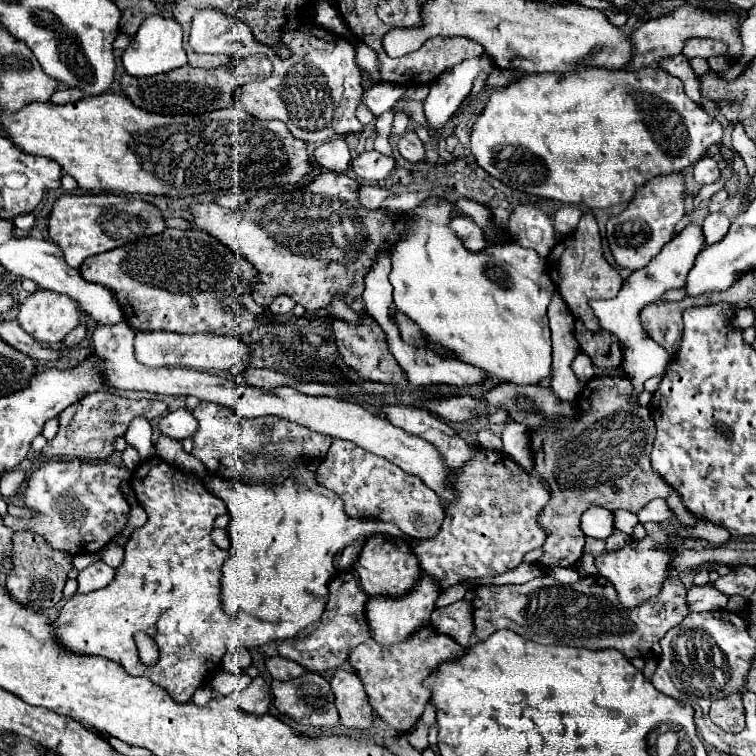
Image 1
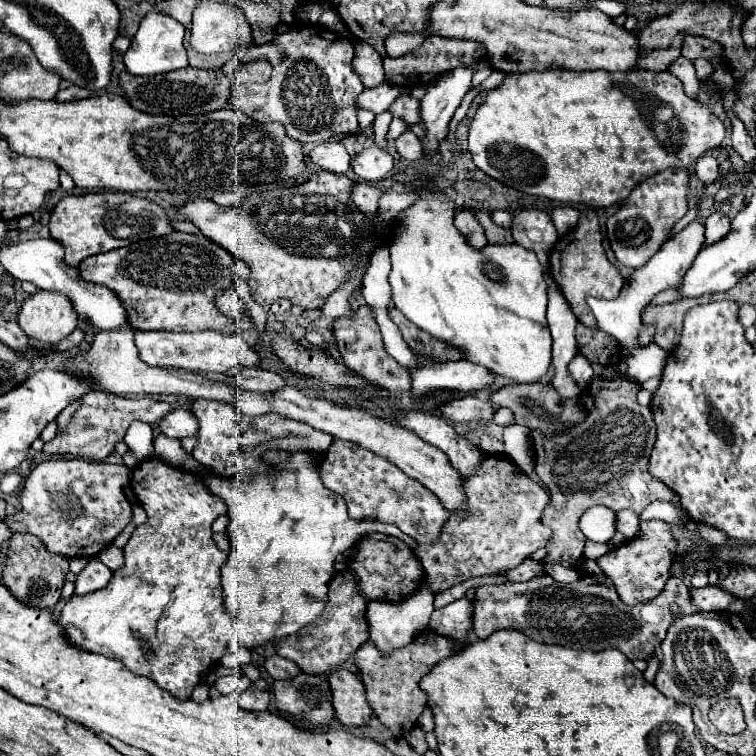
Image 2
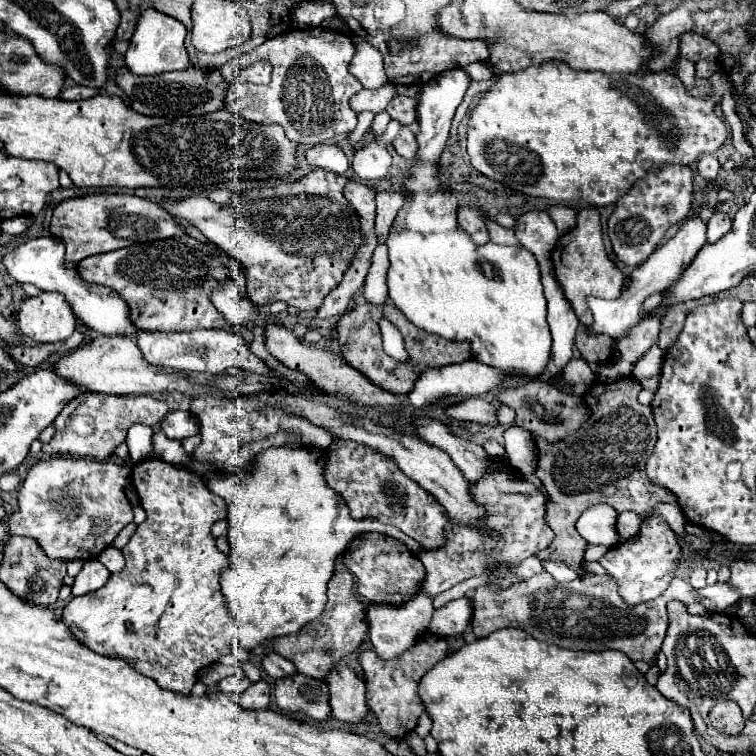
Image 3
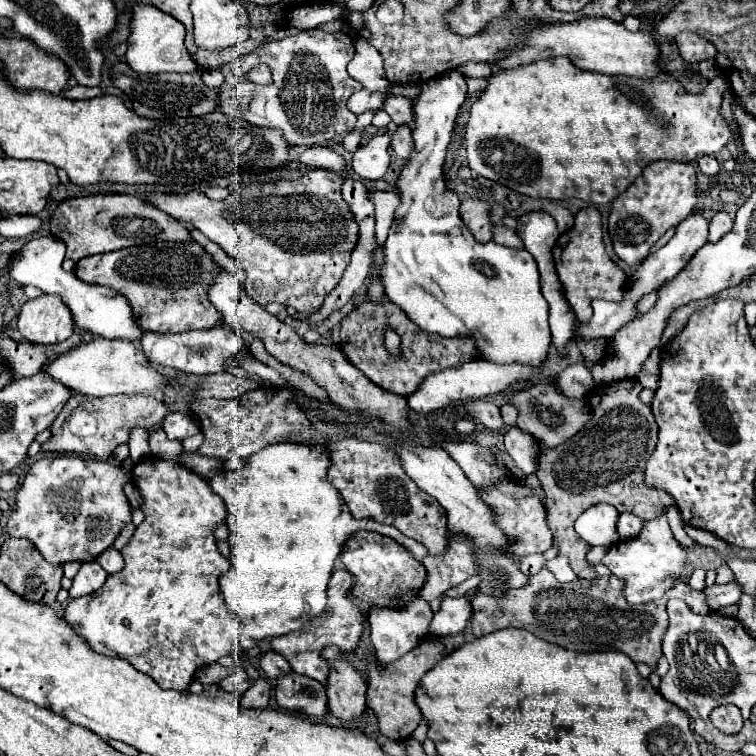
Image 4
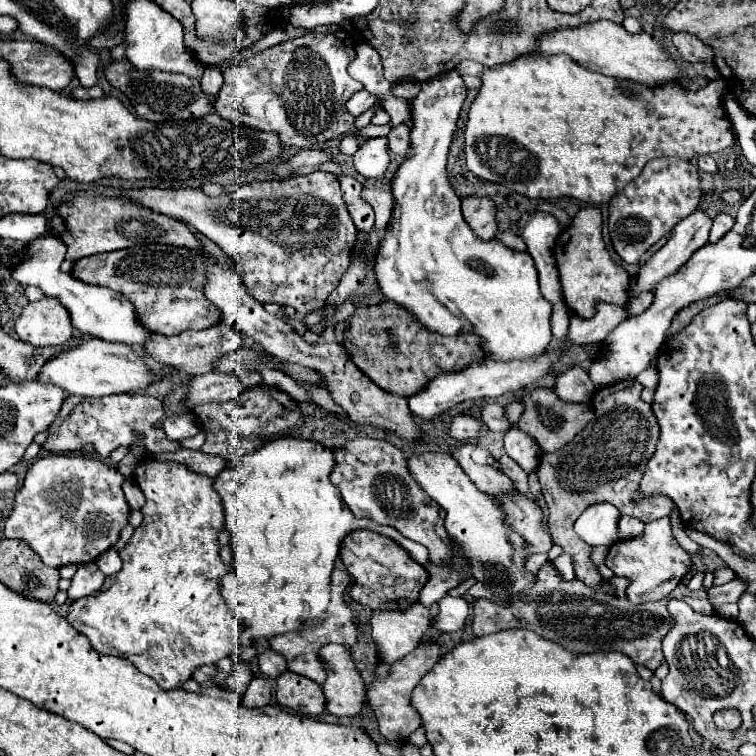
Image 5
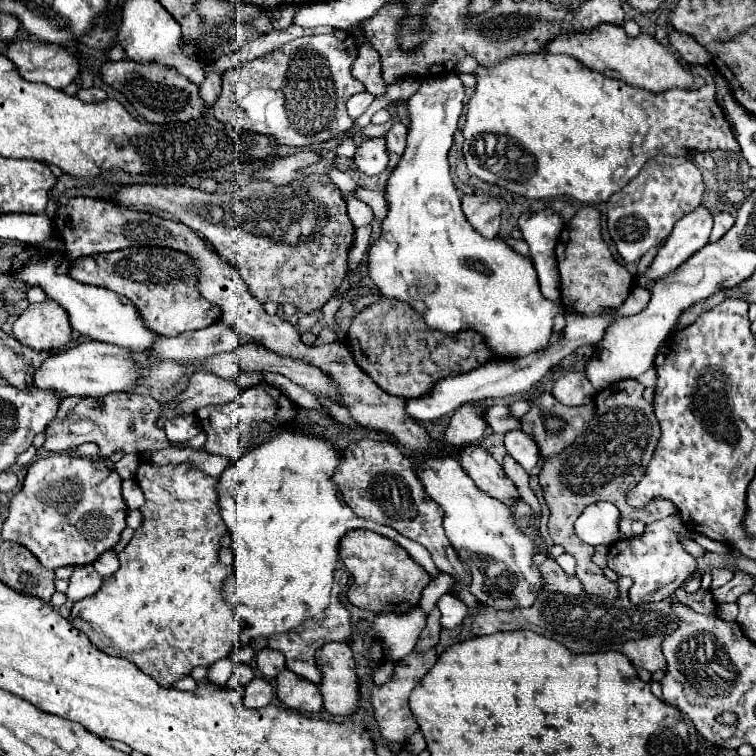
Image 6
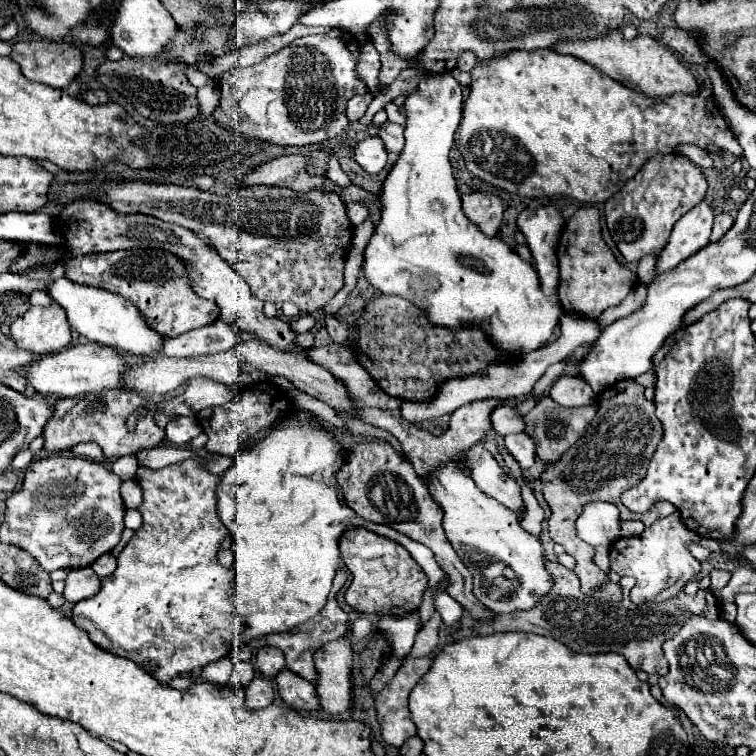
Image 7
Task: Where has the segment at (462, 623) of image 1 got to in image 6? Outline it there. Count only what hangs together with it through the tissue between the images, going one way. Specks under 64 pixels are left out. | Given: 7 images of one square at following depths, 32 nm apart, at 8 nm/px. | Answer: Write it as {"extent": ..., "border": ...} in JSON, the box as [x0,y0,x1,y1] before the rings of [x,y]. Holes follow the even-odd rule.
{"extent":[438,596,468,630],"border":[[[442,596],[438,600],[438,608],[442,612],[440,626],[446,630],[454,630],[454,628],[462,626],[462,622],[468,614],[468,606],[462,600],[458,600],[456,596]]]}

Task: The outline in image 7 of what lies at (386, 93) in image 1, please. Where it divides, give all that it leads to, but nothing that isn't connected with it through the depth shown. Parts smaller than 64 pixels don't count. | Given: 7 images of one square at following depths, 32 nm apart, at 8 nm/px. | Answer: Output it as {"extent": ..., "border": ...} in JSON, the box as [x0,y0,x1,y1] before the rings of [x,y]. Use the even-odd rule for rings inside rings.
{"extent":[346,92,372,122],"border":[[[366,92],[366,94],[356,94],[356,96],[352,96],[350,100],[348,100],[348,110],[346,110],[346,114],[348,114],[348,118],[352,120],[352,122],[356,122],[358,118],[362,118],[362,114],[366,112],[366,108],[368,108],[368,104],[372,102],[372,94],[370,92]]]}

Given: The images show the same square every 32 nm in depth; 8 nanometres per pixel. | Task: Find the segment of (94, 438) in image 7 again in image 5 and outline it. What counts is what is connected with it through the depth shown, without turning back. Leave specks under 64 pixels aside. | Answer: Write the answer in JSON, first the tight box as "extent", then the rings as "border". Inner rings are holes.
{"extent":[44,394,180,458],"border":[[[114,394],[104,398],[86,398],[86,396],[68,396],[62,404],[58,418],[50,424],[48,440],[44,450],[64,454],[64,452],[82,452],[84,446],[92,446],[100,458],[108,458],[118,446],[132,444],[136,434],[142,434],[142,442],[150,454],[176,452],[180,442],[170,442],[156,426],[164,418],[164,404],[150,394]]]}

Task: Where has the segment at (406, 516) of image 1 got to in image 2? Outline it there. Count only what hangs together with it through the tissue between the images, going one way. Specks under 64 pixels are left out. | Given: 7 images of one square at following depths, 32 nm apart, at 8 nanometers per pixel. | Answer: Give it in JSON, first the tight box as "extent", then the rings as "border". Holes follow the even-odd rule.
{"extent":[318,440,448,542],"border":[[[334,440],[326,452],[326,458],[318,466],[318,472],[322,484],[344,498],[348,516],[396,524],[416,542],[434,542],[442,532],[442,524],[448,520],[448,510],[418,480],[412,480],[400,472],[400,468],[386,458],[380,458],[364,448],[356,448],[352,442]]]}

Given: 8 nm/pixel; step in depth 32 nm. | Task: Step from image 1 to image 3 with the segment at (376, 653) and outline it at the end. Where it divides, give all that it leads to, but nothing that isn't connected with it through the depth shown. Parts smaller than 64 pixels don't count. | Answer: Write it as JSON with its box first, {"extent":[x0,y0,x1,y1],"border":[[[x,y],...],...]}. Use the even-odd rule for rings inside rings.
{"extent":[358,632,448,738],"border":[[[426,632],[416,640],[408,652],[402,652],[396,656],[396,660],[380,660],[376,656],[374,648],[366,648],[358,654],[358,662],[364,670],[364,682],[366,682],[366,702],[370,710],[376,714],[382,730],[390,734],[392,738],[404,738],[408,732],[416,728],[418,716],[424,712],[420,694],[418,694],[418,682],[420,678],[442,658],[448,656],[448,642],[446,638],[440,638],[432,632]]]}

